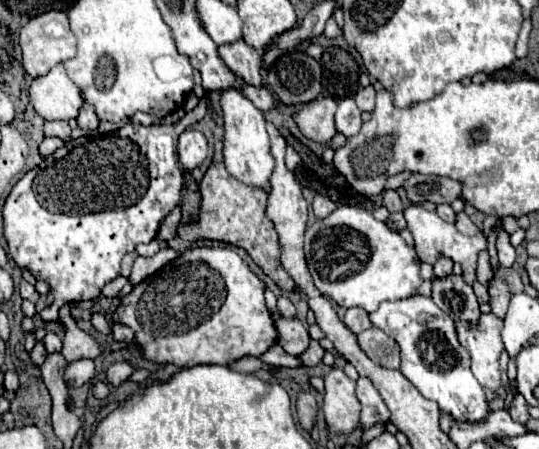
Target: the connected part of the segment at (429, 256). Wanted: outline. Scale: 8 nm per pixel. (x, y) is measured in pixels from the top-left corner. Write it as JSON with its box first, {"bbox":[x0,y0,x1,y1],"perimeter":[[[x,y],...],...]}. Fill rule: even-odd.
{"bbox":[404,204,486,284],"perimeter":[[[410,204],[406,210],[404,210],[404,218],[408,222],[408,230],[412,232],[414,236],[414,242],[416,242],[416,252],[420,256],[422,262],[428,262],[428,264],[434,264],[436,256],[438,254],[444,254],[444,256],[450,256],[454,262],[458,262],[464,270],[464,280],[468,284],[474,282],[476,278],[476,258],[478,258],[478,252],[486,248],[486,240],[482,234],[476,234],[476,236],[464,236],[458,232],[458,228],[454,224],[448,224],[444,222],[436,212],[420,206],[420,204]]]}

